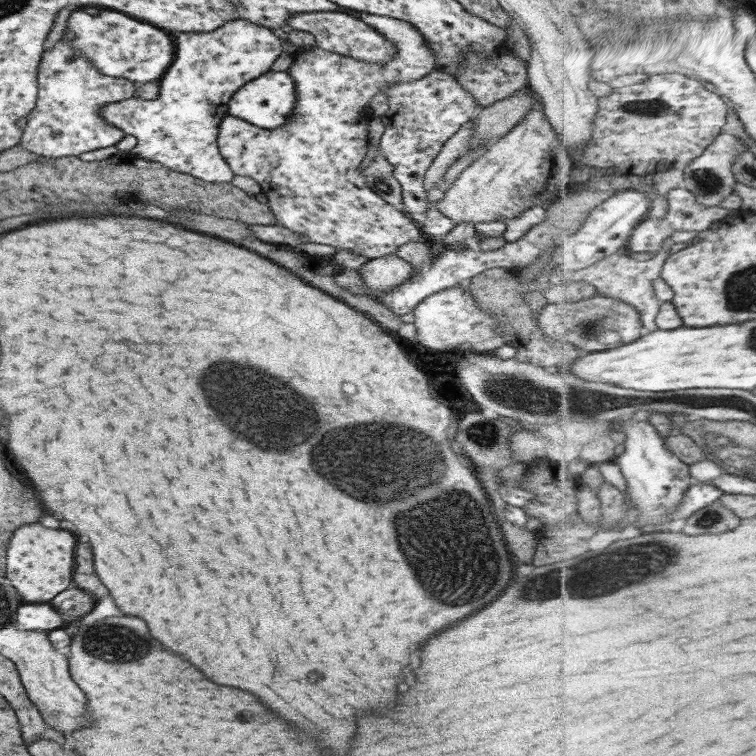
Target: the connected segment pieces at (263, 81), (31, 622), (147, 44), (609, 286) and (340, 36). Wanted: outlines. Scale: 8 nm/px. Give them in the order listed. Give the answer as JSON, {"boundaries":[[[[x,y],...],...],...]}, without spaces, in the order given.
{"boundaries":[[[[268,71],[241,86],[230,99],[228,112],[230,116],[241,118],[261,129],[279,129],[289,121],[295,109],[295,82],[287,71]]],[[[20,602],[16,611],[16,626],[18,629],[49,632],[63,628],[64,623],[59,613],[49,603]]],[[[104,10],[98,16],[72,12],[64,36],[73,40],[76,53],[86,57],[100,74],[126,78],[134,84],[158,81],[174,60],[175,43],[170,32],[114,10]]],[[[669,238],[664,242],[664,248],[649,260],[636,260],[631,258],[630,255],[625,255],[625,252],[613,254],[597,263],[595,269],[588,272],[586,277],[600,289],[601,294],[606,294],[608,298],[618,298],[618,300],[638,308],[643,314],[647,328],[652,331],[660,330],[657,318],[665,303],[657,295],[655,282],[662,277],[666,261],[669,258],[668,249],[673,244],[674,242]]],[[[340,11],[294,13],[287,18],[287,24],[296,30],[314,35],[316,44],[321,49],[345,57],[383,65],[385,62],[391,61],[391,58],[396,54],[393,42],[390,42],[359,18],[350,16],[348,13]]]]}

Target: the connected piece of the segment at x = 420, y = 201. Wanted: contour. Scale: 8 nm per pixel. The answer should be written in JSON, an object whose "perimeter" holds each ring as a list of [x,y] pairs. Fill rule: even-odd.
{"perimeter":[[[437,69],[420,80],[399,82],[388,87],[384,93],[388,98],[389,109],[380,118],[384,123],[384,132],[379,152],[394,167],[394,178],[401,185],[407,214],[422,214],[433,207],[427,198],[424,175],[440,154],[444,143],[465,122],[472,120],[477,104],[475,98],[461,87],[456,78]]]}

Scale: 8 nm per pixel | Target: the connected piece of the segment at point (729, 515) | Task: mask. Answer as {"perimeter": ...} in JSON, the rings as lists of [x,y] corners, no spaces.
{"perimeter":[[[719,500],[704,507],[700,512],[696,512],[694,518],[690,517],[683,521],[680,528],[684,528],[684,532],[690,536],[722,534],[722,532],[728,532],[728,530],[742,526],[742,522],[744,522],[743,518],[740,518],[731,508],[724,506],[724,503]]]}

